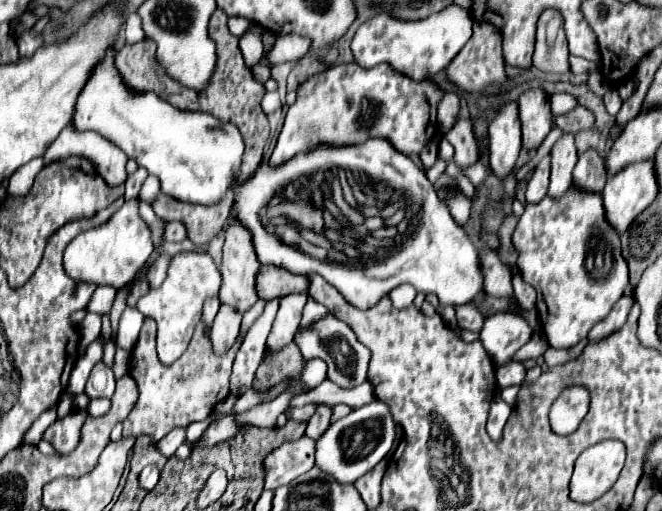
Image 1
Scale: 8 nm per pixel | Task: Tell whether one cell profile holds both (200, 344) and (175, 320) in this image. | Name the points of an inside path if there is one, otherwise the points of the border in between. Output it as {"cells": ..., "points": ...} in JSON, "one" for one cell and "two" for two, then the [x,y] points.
{"cells":"two","points":[[144,318],[155,321],[158,358],[163,365],[168,366],[183,356],[194,335],[196,326],[201,321]]}

